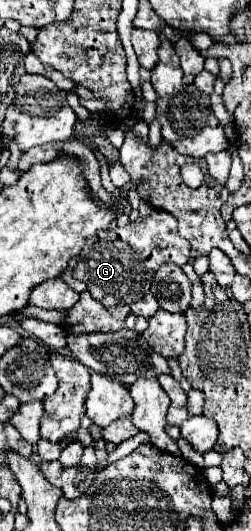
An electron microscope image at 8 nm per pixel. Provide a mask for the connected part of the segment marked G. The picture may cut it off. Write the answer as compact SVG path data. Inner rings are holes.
M153 210L147 218L87 238L73 276L83 280L91 296L103 306L131 304L149 292L151 278L161 264L171 262L182 267L190 258L190 244L179 236L177 220L163 210Z

